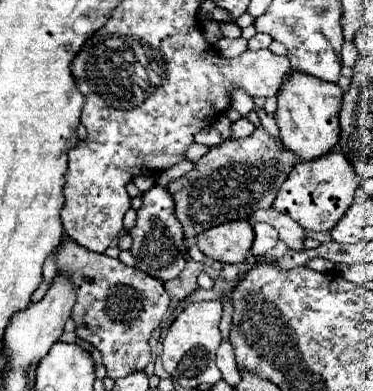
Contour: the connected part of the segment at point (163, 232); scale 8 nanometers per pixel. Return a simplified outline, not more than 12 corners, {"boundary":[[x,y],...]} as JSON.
{"boundary":[[166,188],[142,196],[130,228],[136,268],[168,282],[188,240]]}

